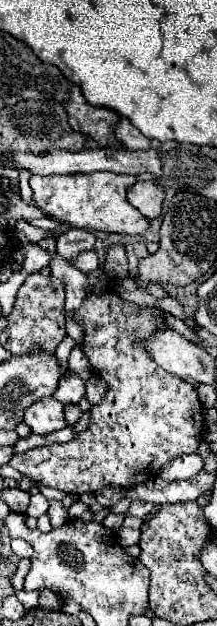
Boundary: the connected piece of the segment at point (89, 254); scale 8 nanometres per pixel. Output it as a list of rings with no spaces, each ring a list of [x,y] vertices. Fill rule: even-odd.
[[[86,250],[86,252],[78,254],[78,256],[72,260],[72,266],[76,266],[76,268],[80,268],[82,272],[90,274],[90,272],[94,272],[94,270],[98,270],[98,268],[100,268],[98,254],[96,254],[94,250]]]

